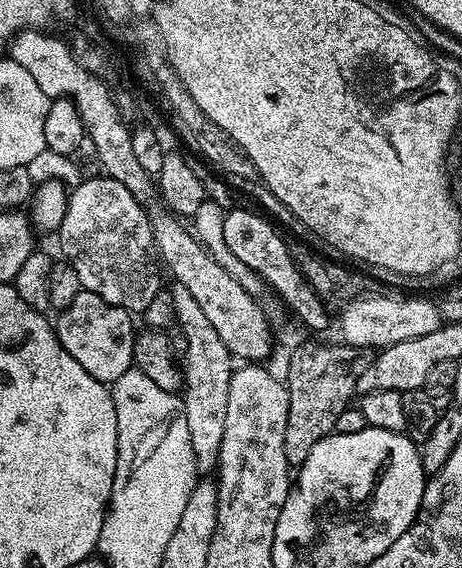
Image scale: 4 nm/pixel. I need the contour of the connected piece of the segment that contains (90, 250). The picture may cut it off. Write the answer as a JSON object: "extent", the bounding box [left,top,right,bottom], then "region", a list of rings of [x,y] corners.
{"extent":[56,177,163,313],"region":[[[86,177],[72,187],[56,237],[62,242],[65,262],[76,269],[83,291],[96,293],[128,312],[145,313],[148,305],[152,305],[152,297],[163,290],[163,272],[156,254],[150,215],[120,181],[101,178]]]}

